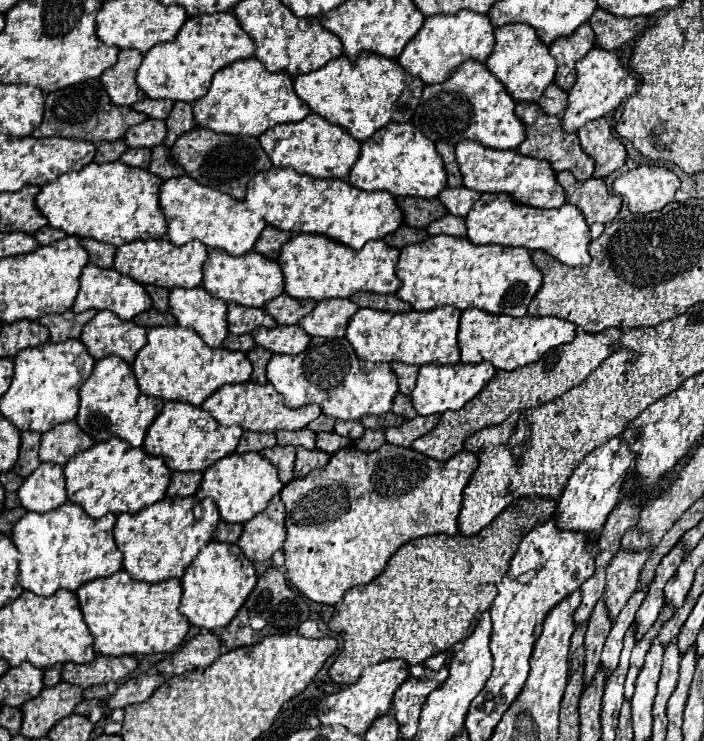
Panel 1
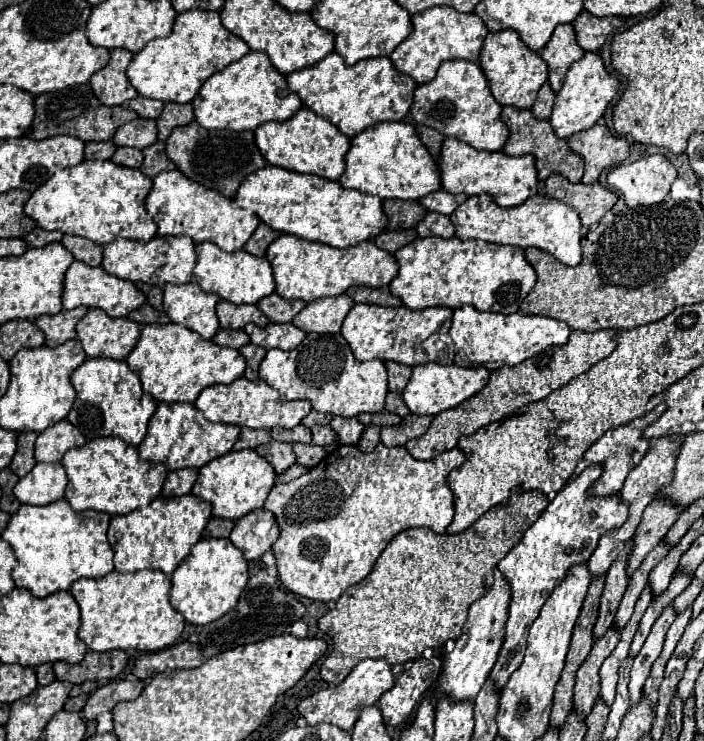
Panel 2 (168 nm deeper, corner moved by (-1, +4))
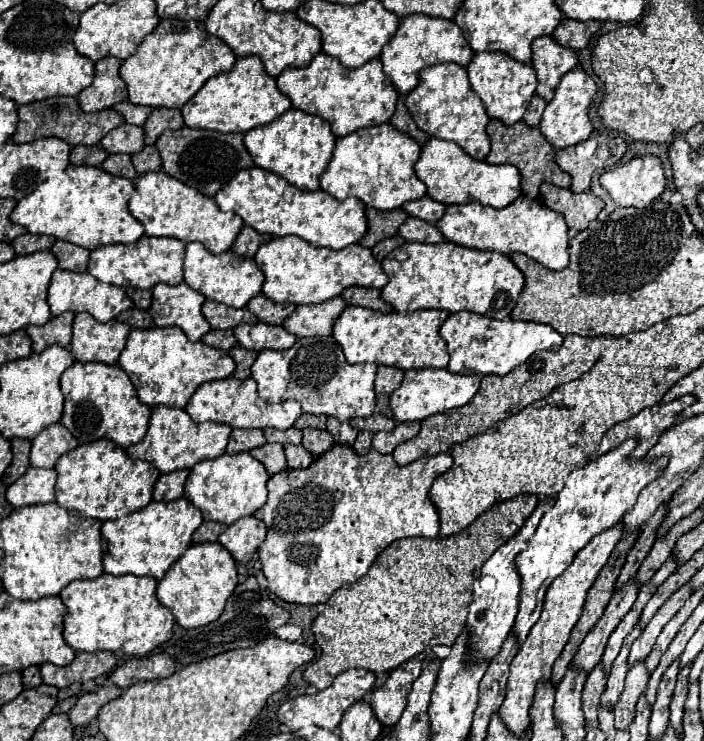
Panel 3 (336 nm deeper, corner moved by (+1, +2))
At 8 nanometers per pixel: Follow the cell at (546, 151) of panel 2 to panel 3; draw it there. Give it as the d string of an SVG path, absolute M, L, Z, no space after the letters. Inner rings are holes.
M490 120L488 122L488 136L492 140L492 150L486 156L488 164L514 164L520 174L522 174L522 190L526 196L530 198L538 198L538 188L542 182L552 182L560 188L570 188L572 178L568 176L568 172L560 170L560 166L556 166L556 148L540 134L538 128L528 126L524 120L506 126L502 124L502 120Z

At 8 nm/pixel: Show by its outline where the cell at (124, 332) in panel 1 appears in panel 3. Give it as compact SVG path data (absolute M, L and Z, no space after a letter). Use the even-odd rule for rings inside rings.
M88 312L76 314L70 352L78 362L98 360L104 364L116 364L120 352L126 346L126 338L130 330L132 328L128 324L118 320L100 324Z

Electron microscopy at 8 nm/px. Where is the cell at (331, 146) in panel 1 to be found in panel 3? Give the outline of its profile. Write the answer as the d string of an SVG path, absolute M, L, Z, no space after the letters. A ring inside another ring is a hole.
M290 108L272 124L252 128L250 132L246 132L244 144L256 166L280 174L300 190L318 190L320 174L324 172L328 158L332 156L332 150L336 146L336 136L330 132L330 126L328 122L324 122L324 118Z

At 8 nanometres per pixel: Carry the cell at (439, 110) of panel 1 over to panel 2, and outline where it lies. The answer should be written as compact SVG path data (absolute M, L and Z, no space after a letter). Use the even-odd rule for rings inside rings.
M446 60L440 64L438 74L432 82L426 82L416 88L410 116L424 126L430 126L444 136L454 136L476 150L498 152L502 150L502 140L506 140L506 128L498 120L502 106L490 94L488 80L482 74L482 68L466 60Z

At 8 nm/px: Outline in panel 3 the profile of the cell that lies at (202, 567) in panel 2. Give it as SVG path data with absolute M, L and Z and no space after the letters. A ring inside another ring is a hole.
M202 542L192 544L184 556L166 572L166 576L158 582L156 596L166 608L172 610L176 622L182 628L198 628L220 618L224 604L236 586L238 570L232 554L218 542Z

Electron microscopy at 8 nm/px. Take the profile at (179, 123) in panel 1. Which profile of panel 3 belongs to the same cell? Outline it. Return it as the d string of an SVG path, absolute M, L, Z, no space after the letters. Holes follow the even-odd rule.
M154 108L148 122L144 124L146 144L154 144L164 130L180 130L182 126L184 126L184 120L178 108Z

